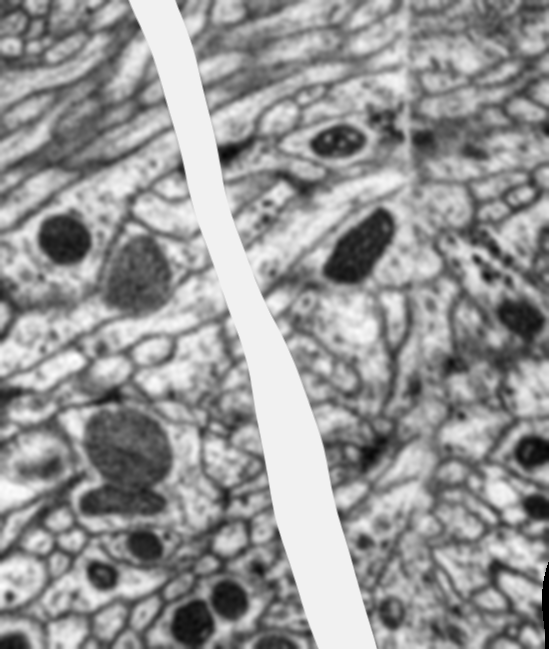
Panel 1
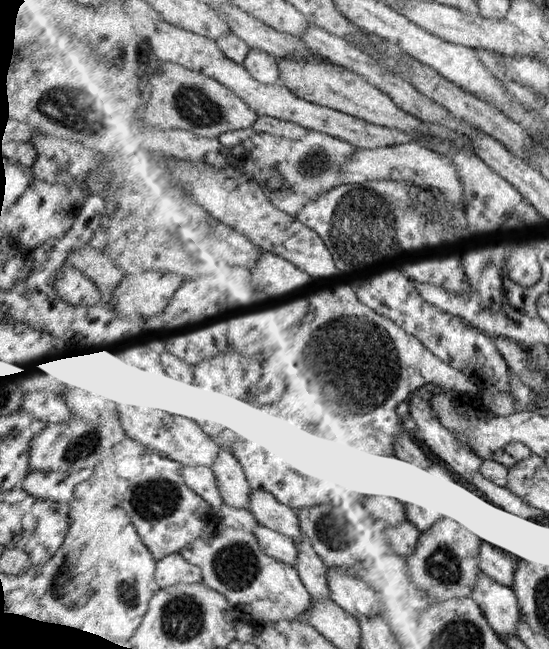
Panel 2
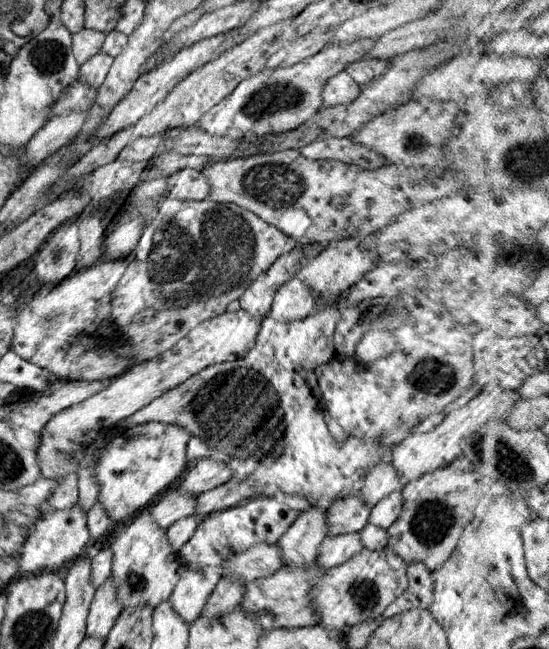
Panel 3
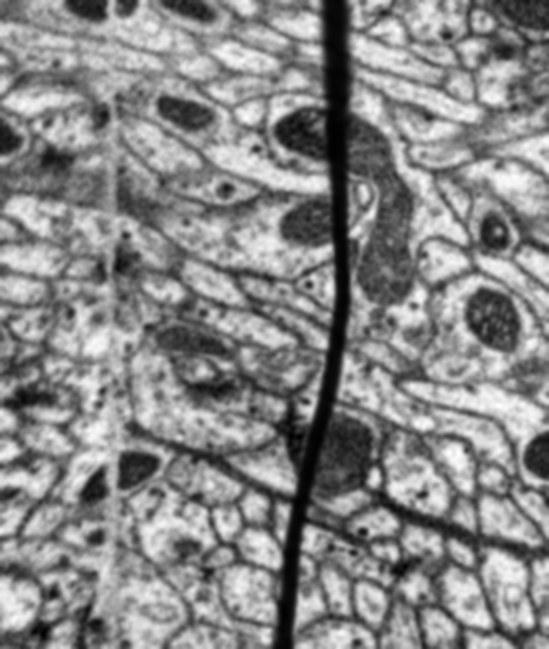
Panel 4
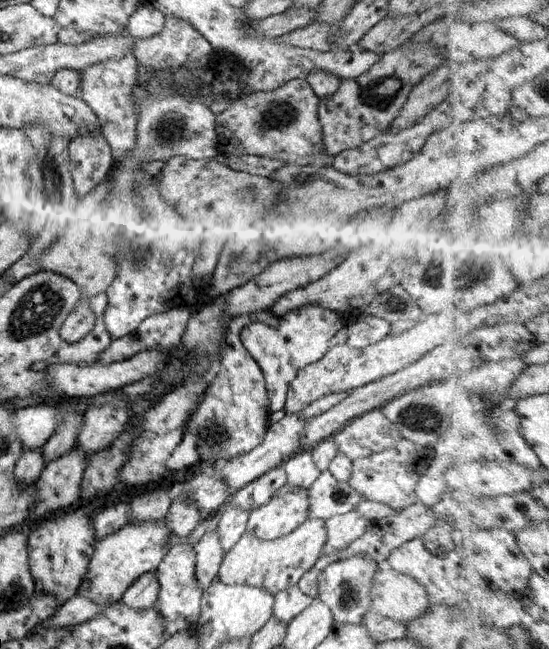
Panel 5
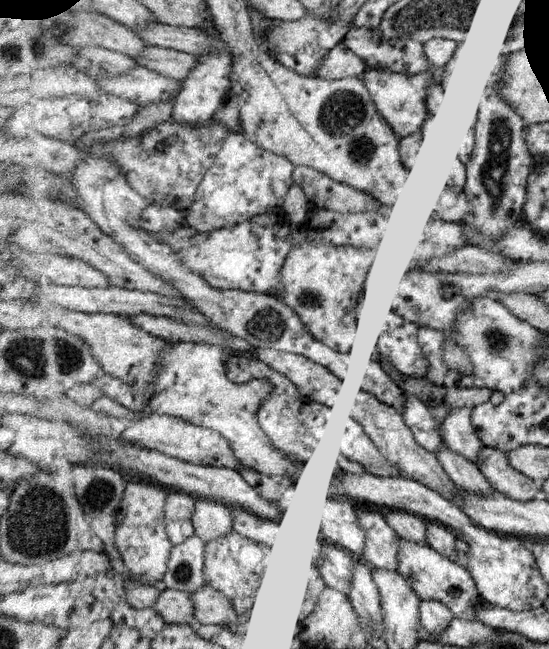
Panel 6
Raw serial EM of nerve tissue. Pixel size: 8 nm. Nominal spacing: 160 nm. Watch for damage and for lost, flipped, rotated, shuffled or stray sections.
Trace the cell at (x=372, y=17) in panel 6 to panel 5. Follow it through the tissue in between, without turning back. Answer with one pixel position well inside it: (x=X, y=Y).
(x=269, y=63)

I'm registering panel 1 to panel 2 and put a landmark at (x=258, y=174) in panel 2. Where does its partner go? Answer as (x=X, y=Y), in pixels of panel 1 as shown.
(x=281, y=201)

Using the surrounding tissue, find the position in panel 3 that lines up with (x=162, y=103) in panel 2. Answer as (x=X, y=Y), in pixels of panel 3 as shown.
(x=443, y=149)

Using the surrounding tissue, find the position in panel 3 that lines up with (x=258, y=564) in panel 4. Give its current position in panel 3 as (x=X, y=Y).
(x=364, y=550)

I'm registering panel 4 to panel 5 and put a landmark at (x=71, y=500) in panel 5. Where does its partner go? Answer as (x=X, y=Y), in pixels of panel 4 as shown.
(x=481, y=514)

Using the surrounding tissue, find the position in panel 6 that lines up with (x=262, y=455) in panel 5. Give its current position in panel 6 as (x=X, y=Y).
(x=265, y=505)

